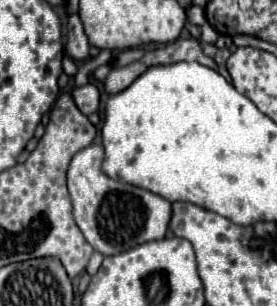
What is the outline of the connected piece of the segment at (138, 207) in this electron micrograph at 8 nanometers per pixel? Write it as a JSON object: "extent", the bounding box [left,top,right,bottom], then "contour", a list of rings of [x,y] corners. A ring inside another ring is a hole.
{"extent":[68,145,172,255],"contour":[[[88,145],[78,151],[68,167],[68,191],[72,199],[74,221],[84,239],[102,255],[118,255],[136,245],[164,239],[172,219],[172,203],[146,189],[110,179],[102,171],[104,147]]]}

